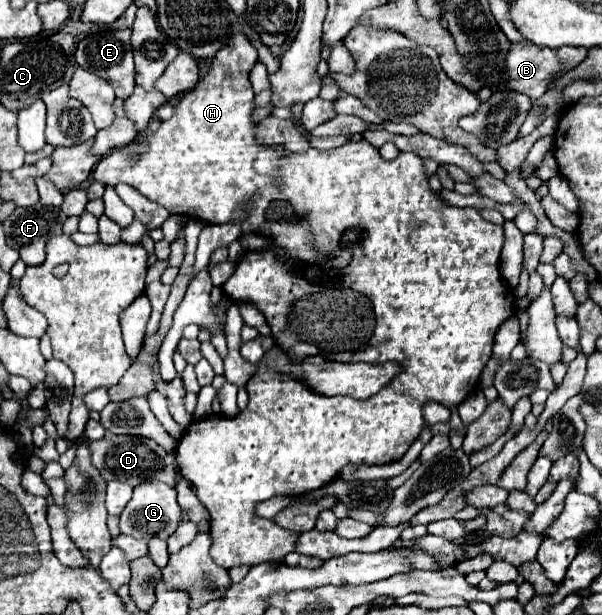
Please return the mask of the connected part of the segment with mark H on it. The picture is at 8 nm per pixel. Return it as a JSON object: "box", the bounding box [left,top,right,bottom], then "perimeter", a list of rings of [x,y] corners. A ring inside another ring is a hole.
{"box":[94,32,516,568],"perimeter":[[[234,32],[230,34],[228,42],[224,48],[220,48],[212,60],[212,66],[208,70],[208,74],[204,78],[200,78],[200,82],[182,96],[182,100],[178,102],[174,114],[170,120],[164,120],[160,124],[160,128],[148,136],[148,152],[144,152],[144,140],[146,136],[138,136],[134,142],[130,142],[124,148],[116,148],[112,150],[108,156],[104,156],[96,170],[94,170],[94,180],[102,182],[104,186],[116,186],[118,182],[126,182],[130,186],[134,186],[140,194],[144,194],[146,198],[150,198],[152,202],[164,206],[170,214],[178,214],[178,216],[186,216],[186,218],[198,218],[198,220],[206,220],[212,224],[222,224],[222,222],[230,222],[230,214],[232,210],[242,204],[248,202],[248,212],[242,220],[242,232],[254,232],[264,236],[266,240],[274,242],[278,248],[288,250],[286,258],[296,262],[296,266],[288,266],[286,268],[286,260],[284,258],[276,258],[274,252],[270,248],[266,250],[256,250],[256,252],[244,252],[242,260],[238,260],[234,274],[228,278],[228,282],[222,286],[224,292],[234,298],[234,302],[252,302],[258,310],[262,310],[262,314],[266,316],[270,328],[272,328],[272,338],[274,344],[278,348],[282,348],[288,358],[292,362],[300,362],[306,356],[322,356],[324,360],[332,360],[332,362],[368,362],[368,364],[380,364],[380,362],[396,362],[400,364],[400,372],[396,374],[396,378],[384,386],[384,390],[380,390],[380,394],[368,398],[368,400],[354,400],[348,396],[322,396],[312,392],[310,388],[306,388],[302,382],[290,378],[288,374],[280,374],[276,370],[270,368],[260,368],[256,372],[256,376],[252,376],[246,382],[246,390],[248,390],[248,406],[238,412],[234,418],[226,418],[226,416],[216,416],[210,414],[208,418],[202,420],[194,420],[182,434],[182,440],[176,448],[176,462],[180,468],[180,474],[184,474],[184,478],[188,478],[192,482],[192,486],[196,488],[198,500],[208,508],[210,512],[210,538],[212,538],[212,546],[210,546],[210,556],[212,560],[222,566],[222,568],[232,568],[232,566],[254,566],[254,564],[262,564],[262,562],[282,562],[284,556],[288,552],[294,550],[296,538],[298,534],[292,530],[284,530],[280,526],[276,526],[276,522],[272,520],[264,520],[258,518],[254,514],[254,506],[262,500],[268,500],[272,496],[302,496],[308,492],[314,492],[322,486],[326,486],[328,482],[332,482],[336,478],[336,474],[346,466],[346,464],[388,464],[388,462],[396,462],[400,460],[406,450],[410,448],[410,444],[420,436],[422,426],[424,426],[424,418],[422,418],[422,406],[426,400],[436,400],[440,404],[460,404],[468,394],[472,394],[478,386],[480,380],[480,372],[486,366],[486,362],[492,356],[492,344],[494,344],[494,336],[496,330],[500,328],[502,322],[506,322],[510,316],[516,314],[516,296],[510,288],[504,286],[502,278],[500,278],[500,270],[498,270],[498,262],[500,262],[500,250],[504,244],[504,232],[502,226],[496,226],[492,222],[486,222],[480,212],[476,208],[452,208],[448,206],[436,192],[430,190],[428,186],[428,178],[424,174],[424,160],[416,158],[416,154],[408,154],[408,152],[400,152],[396,160],[384,160],[378,154],[378,148],[374,148],[370,142],[360,140],[360,142],[348,142],[340,148],[334,150],[314,150],[310,148],[306,154],[286,154],[286,156],[278,156],[274,152],[274,148],[264,148],[254,140],[254,124],[250,122],[250,114],[254,110],[254,92],[248,80],[248,72],[250,68],[256,64],[258,60],[258,52],[256,48],[248,42],[248,38],[242,32]],[[134,150],[142,150],[140,162],[132,164],[132,156]]]}

